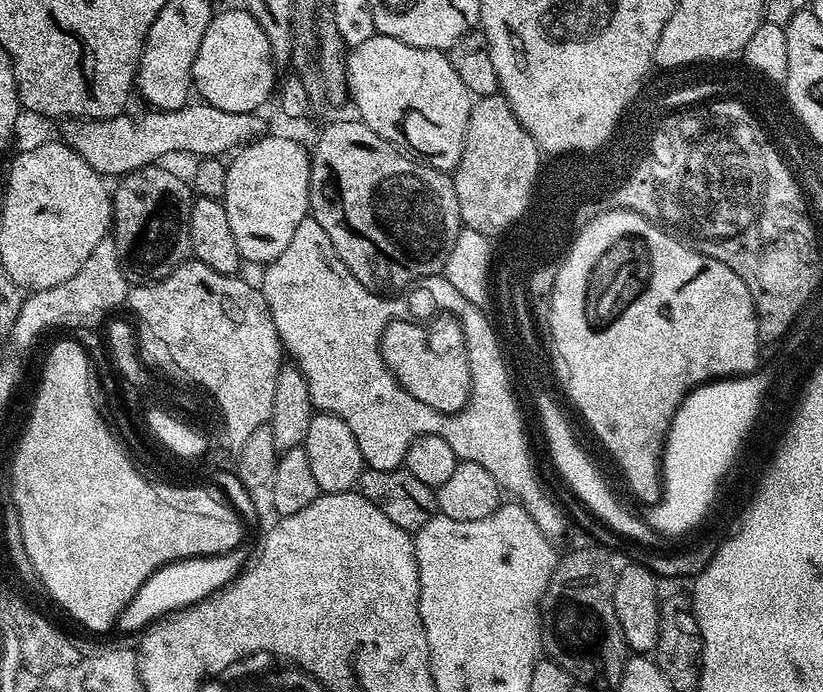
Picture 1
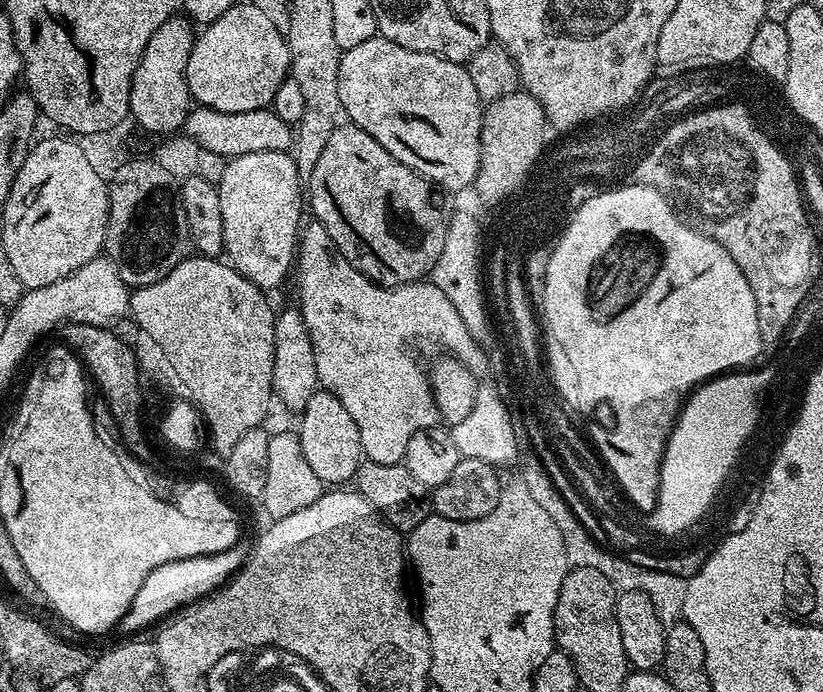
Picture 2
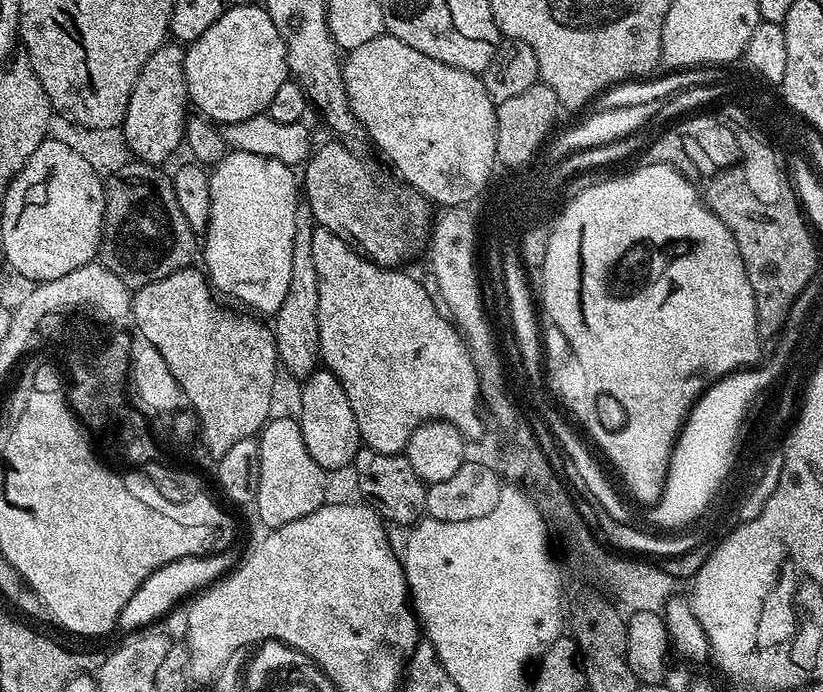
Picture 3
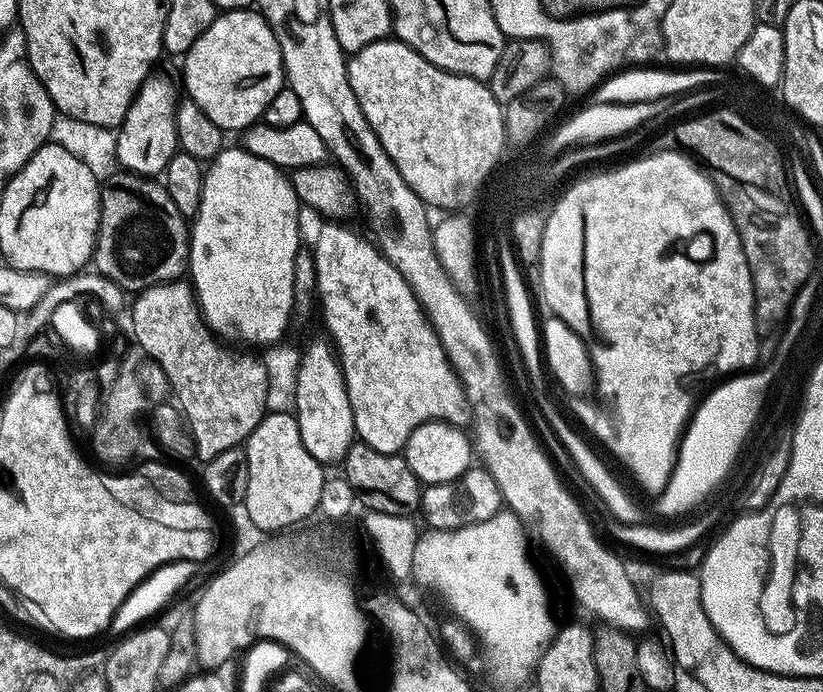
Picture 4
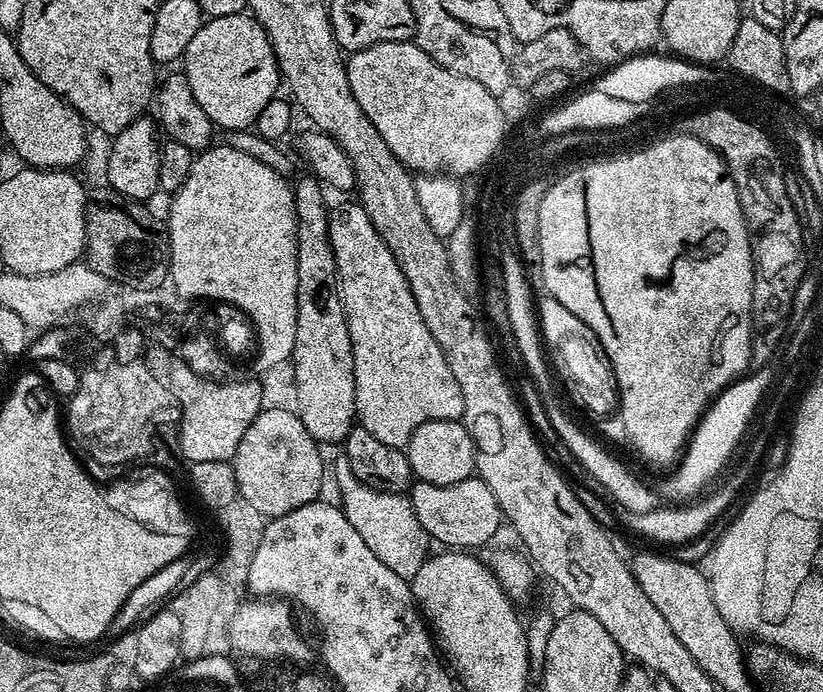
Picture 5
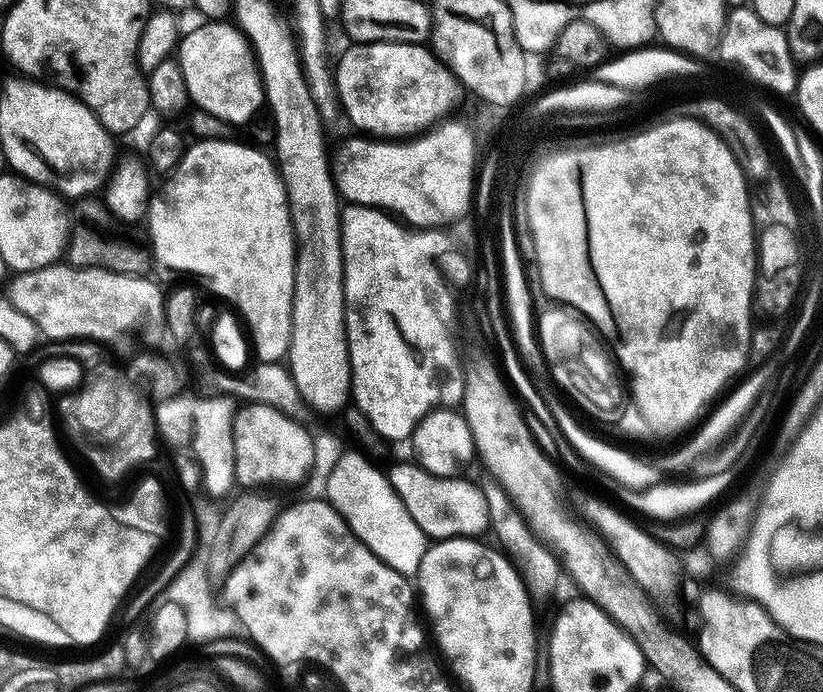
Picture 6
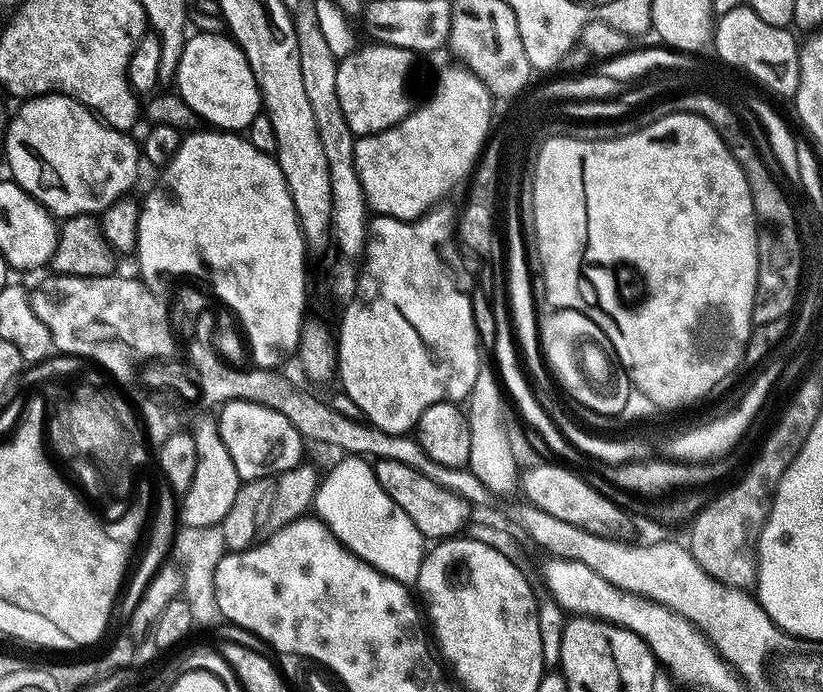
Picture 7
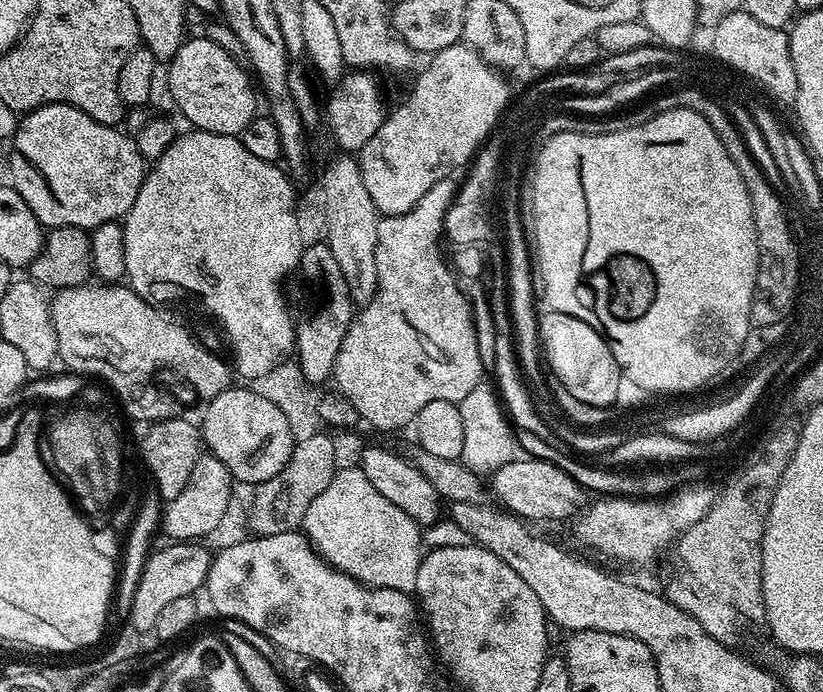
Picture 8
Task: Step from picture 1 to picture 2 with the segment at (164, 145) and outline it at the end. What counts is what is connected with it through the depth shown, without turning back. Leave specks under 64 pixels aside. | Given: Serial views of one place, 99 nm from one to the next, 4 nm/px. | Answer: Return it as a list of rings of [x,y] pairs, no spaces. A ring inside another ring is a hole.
[[[196,106],[189,111],[186,134],[202,149],[222,154],[225,158],[241,156],[242,154],[262,154],[263,152],[291,153],[294,128],[293,125],[282,122],[271,107],[258,110],[242,110],[242,114],[219,112],[213,108]]]

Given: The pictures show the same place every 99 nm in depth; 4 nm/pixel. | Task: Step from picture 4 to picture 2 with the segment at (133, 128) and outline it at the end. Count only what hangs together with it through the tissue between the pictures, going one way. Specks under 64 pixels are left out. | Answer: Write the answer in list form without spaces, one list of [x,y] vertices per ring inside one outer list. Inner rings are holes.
[[[177,14],[162,22],[162,26],[154,30],[150,42],[146,42],[146,50],[142,50],[142,58],[134,70],[128,107],[131,119],[136,119],[142,131],[168,138],[187,125],[194,101],[186,82],[186,62],[190,62],[190,50],[196,37],[192,21]]]

